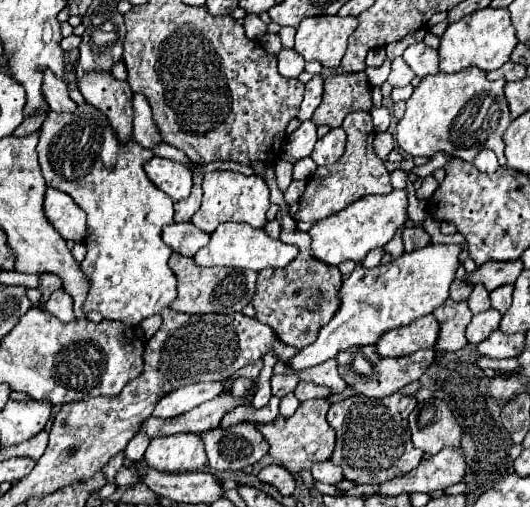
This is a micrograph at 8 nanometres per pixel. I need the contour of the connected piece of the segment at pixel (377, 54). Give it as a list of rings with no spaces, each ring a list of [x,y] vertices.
[[[383,47],[371,49],[366,56],[366,66],[379,67],[386,60],[386,52]]]

